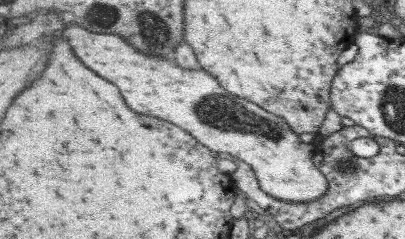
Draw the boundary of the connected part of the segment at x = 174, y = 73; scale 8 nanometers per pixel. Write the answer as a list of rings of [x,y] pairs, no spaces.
[[[70,23],[65,29],[65,37],[67,37],[73,53],[77,53],[79,59],[83,59],[83,63],[87,63],[87,67],[91,67],[95,73],[103,75],[105,79],[111,79],[111,83],[115,83],[123,91],[123,95],[127,95],[127,103],[133,111],[167,119],[167,121],[187,129],[189,133],[193,133],[203,145],[211,148],[220,156],[245,161],[255,170],[262,190],[274,198],[295,203],[315,202],[329,191],[330,180],[315,163],[318,142],[303,143],[301,137],[294,133],[283,119],[263,110],[257,103],[251,103],[240,98],[239,95],[225,91],[221,87],[221,82],[215,79],[211,73],[207,73],[203,69],[197,69],[197,71],[183,69],[173,59],[141,53],[131,43],[127,43],[127,39],[123,39],[119,35],[91,33],[91,31],[73,23]]]

